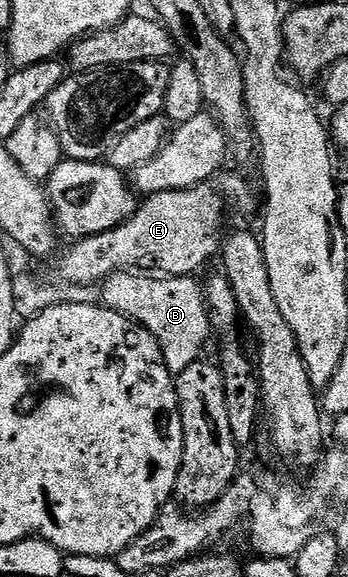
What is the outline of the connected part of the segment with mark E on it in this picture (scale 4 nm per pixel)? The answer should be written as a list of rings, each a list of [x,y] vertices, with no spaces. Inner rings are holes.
[[[209,183],[199,184],[196,188],[189,188],[188,190],[172,190],[171,192],[161,192],[155,196],[145,197],[139,203],[137,210],[131,214],[129,218],[125,220],[120,226],[116,226],[112,230],[107,232],[101,232],[95,236],[87,236],[85,238],[79,239],[77,242],[71,243],[74,244],[66,253],[62,256],[62,261],[58,264],[58,274],[56,274],[57,279],[64,283],[70,284],[96,284],[101,285],[103,280],[106,280],[114,272],[125,272],[127,270],[137,270],[142,274],[161,274],[162,276],[194,276],[198,274],[198,271],[205,266],[206,260],[210,260],[219,255],[220,245],[224,240],[224,231],[222,232],[222,216],[218,211],[222,208],[222,196],[217,192],[216,189],[210,188]]]

